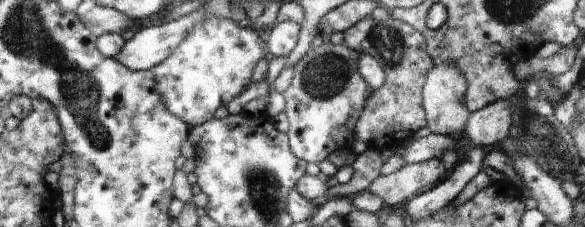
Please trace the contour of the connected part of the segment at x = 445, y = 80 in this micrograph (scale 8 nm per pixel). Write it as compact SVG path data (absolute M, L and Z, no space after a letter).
M432 65L430 73L426 75L426 82L423 86L423 107L425 110L427 127L434 134L452 135L453 133L464 132L466 119L470 111L466 109L466 77L456 65Z

